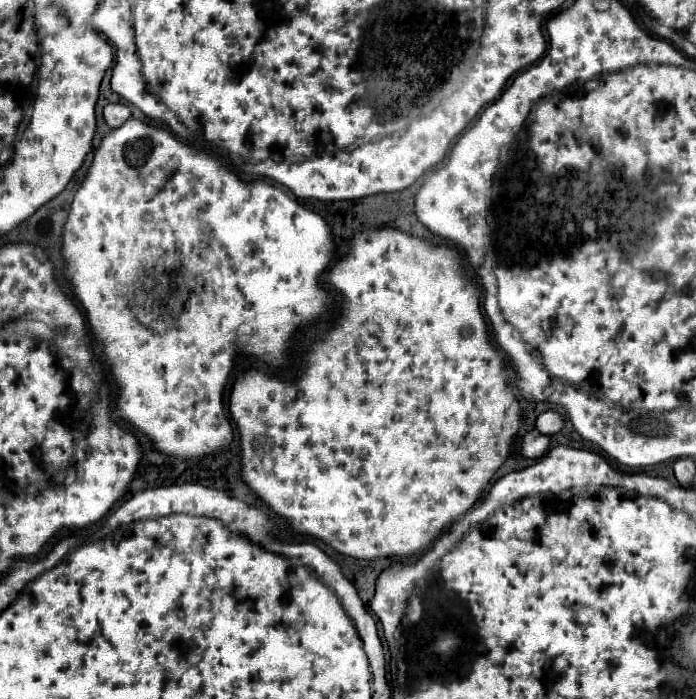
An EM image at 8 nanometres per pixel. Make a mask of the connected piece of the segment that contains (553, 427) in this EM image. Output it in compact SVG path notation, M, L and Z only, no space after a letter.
M544 411L538 419L536 419L536 429L542 433L542 435L554 435L562 429L564 421L562 417L556 413L556 411Z

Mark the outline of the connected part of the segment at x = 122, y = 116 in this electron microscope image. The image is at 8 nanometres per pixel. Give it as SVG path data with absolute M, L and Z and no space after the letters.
M110 103L104 107L104 119L110 127L122 127L130 119L130 109L122 103Z

